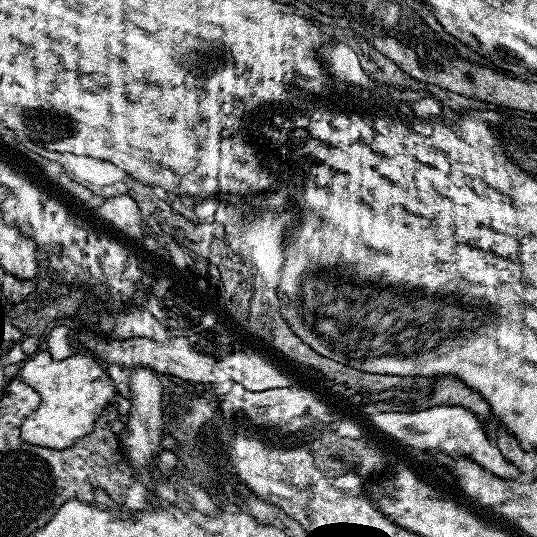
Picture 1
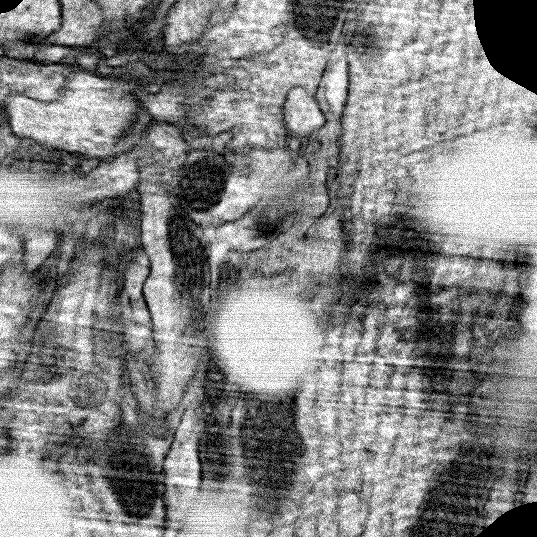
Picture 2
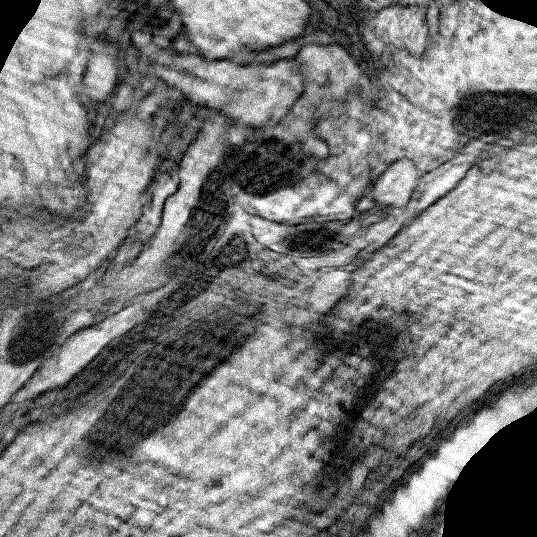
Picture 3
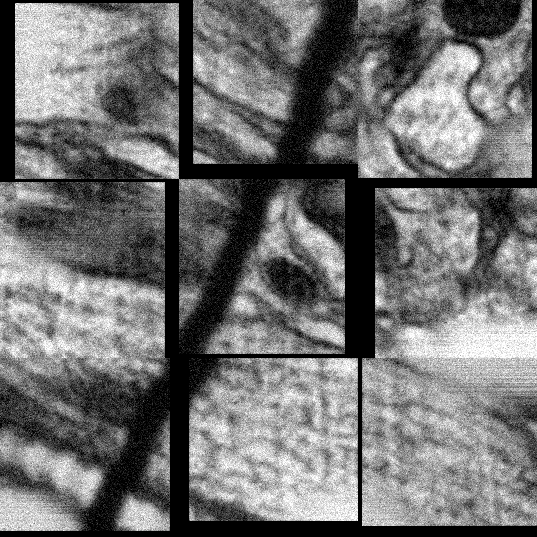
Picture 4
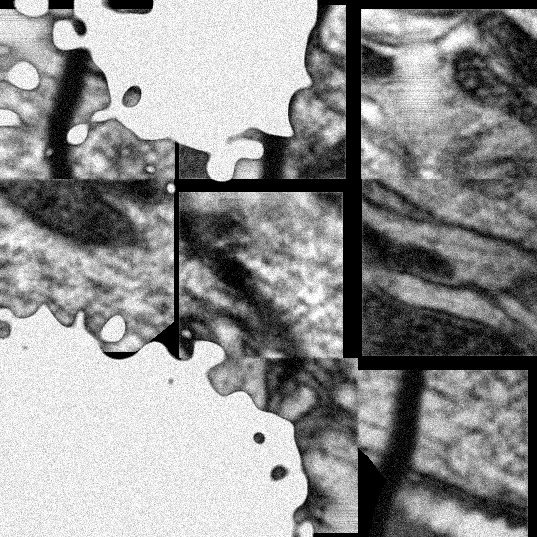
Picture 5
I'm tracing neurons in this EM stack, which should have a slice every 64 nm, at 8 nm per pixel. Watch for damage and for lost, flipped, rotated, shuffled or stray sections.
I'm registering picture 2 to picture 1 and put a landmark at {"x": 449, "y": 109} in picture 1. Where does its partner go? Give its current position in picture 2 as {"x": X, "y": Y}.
{"x": 471, "y": 401}

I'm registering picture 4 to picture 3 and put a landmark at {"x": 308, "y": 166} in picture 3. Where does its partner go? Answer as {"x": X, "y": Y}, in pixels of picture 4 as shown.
{"x": 387, "y": 253}

